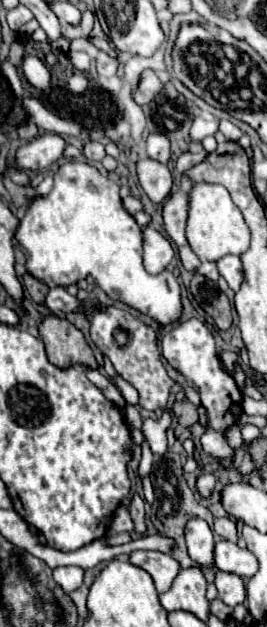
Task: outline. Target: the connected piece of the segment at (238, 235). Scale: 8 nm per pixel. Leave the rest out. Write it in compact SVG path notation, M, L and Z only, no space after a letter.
M198 182L192 186L188 194L188 224L186 238L200 260L218 260L224 254L242 254L248 250L250 230L240 214L240 208L232 202L228 190L224 186L216 186L210 182Z

